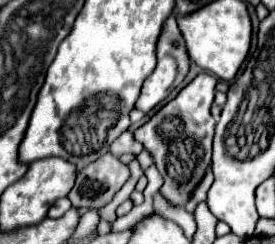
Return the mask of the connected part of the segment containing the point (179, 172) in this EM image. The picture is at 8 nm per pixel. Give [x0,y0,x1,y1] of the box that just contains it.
[134,73,216,207]

